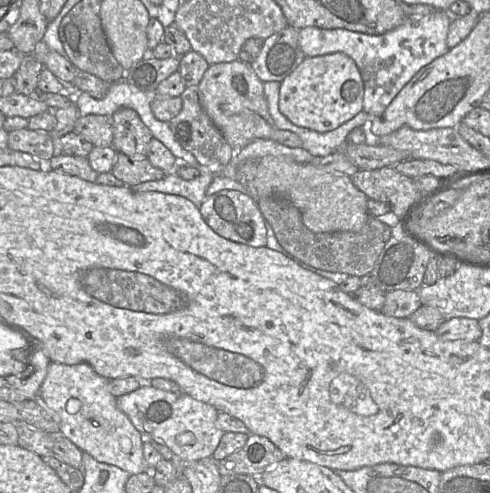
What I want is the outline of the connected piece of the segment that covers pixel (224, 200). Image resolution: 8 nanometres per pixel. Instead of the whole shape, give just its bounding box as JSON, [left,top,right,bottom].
[199,190,266,247]

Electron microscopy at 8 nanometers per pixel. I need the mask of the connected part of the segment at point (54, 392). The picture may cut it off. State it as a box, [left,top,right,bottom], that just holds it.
[39,362,149,475]

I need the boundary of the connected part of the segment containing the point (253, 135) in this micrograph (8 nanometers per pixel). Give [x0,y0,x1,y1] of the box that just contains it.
[197,59,302,151]

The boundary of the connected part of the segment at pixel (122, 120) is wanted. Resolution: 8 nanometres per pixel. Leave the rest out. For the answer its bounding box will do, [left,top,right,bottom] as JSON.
[110,108,153,157]

